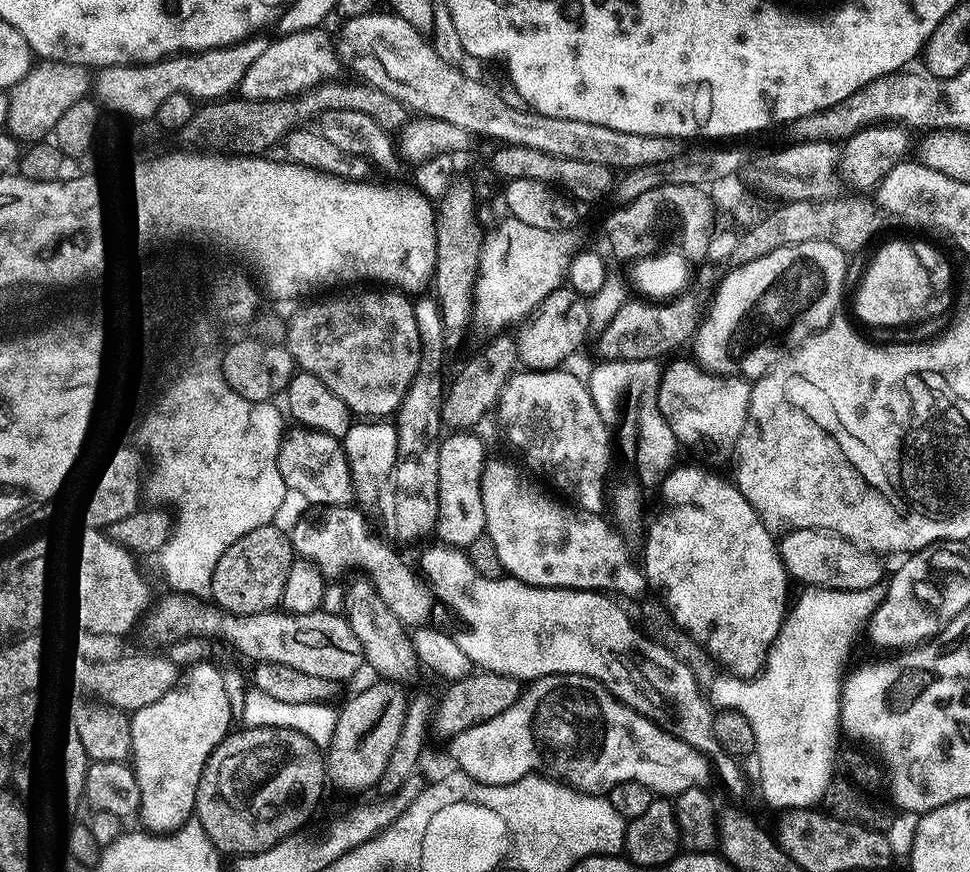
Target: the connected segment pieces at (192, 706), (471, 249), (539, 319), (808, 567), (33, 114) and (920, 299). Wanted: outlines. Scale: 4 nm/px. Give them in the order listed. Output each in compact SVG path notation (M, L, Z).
M212 663L196 664L187 669L185 676L188 677L184 676L165 697L146 708L135 709L133 716L136 717L130 723L134 760L136 756L134 771L142 794L139 815L144 816L143 827L153 833L174 832L193 819L192 811L200 796L200 783L204 780L208 759L228 736L228 727L232 724L232 696L228 693L228 684L219 666Z
M451 189L438 204L435 222L435 270L432 282L436 284L434 296L440 305L443 318L444 335L448 338L464 335L472 320L476 316L475 290L479 278L481 246L484 241L484 233L478 226L478 220L474 212L475 197L469 191Z
M561 286L552 291L543 300L535 314L524 326L526 328L523 330L521 336L517 337L517 348L520 354L519 361L531 371L555 371L563 365L561 364L562 362L566 361L583 344L590 326L592 327L592 319L587 299L575 289Z
M794 528L791 532L783 533L778 540L778 551L789 577L793 581L801 580L804 586L858 590L864 594L868 589L877 587L886 576L873 553L851 544L846 538L835 536L833 532L823 532L817 528Z
M61 60L33 63L32 69L10 89L7 127L11 135L20 142L43 141L51 133L54 122L58 122L74 102L89 99L93 88L93 73L82 64L67 64Z
M892 240L873 254L856 292L856 312L866 323L892 330L915 321L933 296L930 278L926 278L926 269L918 262L911 243Z

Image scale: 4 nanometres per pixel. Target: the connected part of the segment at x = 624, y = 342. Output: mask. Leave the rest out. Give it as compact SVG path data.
M681 294L667 302L649 302L644 298L628 298L624 305L608 323L599 330L600 341L596 344L596 352L601 361L608 360L655 360L660 356L671 357L675 348L691 341L702 320L700 304L689 294Z

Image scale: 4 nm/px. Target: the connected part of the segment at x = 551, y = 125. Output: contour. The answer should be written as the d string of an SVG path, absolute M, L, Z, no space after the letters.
M373 10L362 17L345 20L340 24L340 37L334 40L334 49L341 65L349 64L357 72L363 83L378 90L386 90L390 98L398 98L413 113L430 120L451 122L461 130L466 130L473 137L489 136L501 145L517 144L534 147L560 158L572 158L575 161L598 162L601 166L613 170L631 170L645 168L655 164L670 162L670 158L679 156L682 151L681 141L665 136L648 134L626 134L624 130L610 130L608 126L594 126L594 122L574 122L570 118L550 118L539 115L523 107L515 108L508 100L503 100L494 89L472 76L467 76L459 67L448 65L435 53L429 37L415 29L398 15L387 11Z

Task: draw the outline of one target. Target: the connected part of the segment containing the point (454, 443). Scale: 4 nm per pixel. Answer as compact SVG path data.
M456 430L439 441L437 510L434 532L439 543L467 549L485 535L486 510L482 510L482 474L486 463L484 444L472 430Z

